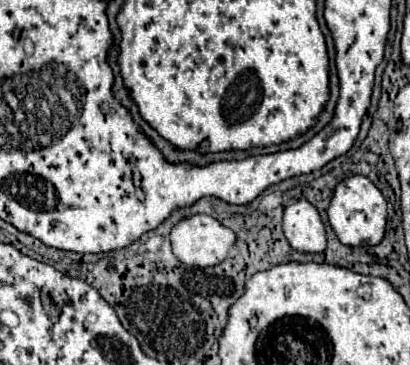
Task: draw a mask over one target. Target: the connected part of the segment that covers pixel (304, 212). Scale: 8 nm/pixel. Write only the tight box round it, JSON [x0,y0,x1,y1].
[283,201,327,253]

